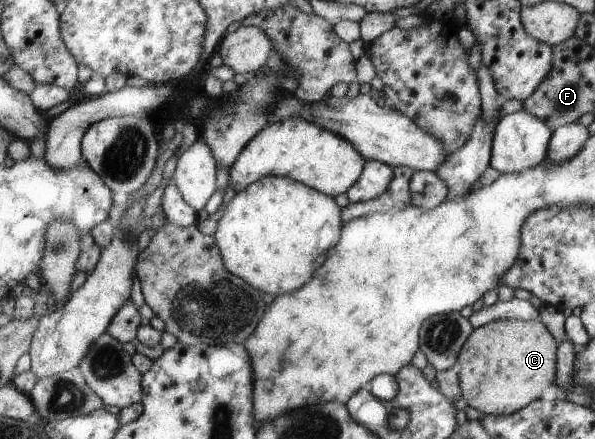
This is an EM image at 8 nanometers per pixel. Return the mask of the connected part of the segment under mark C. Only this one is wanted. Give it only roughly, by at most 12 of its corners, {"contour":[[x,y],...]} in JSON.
{"contour":[[536,320],[476,328],[462,397],[510,415],[557,378],[559,343]]}

